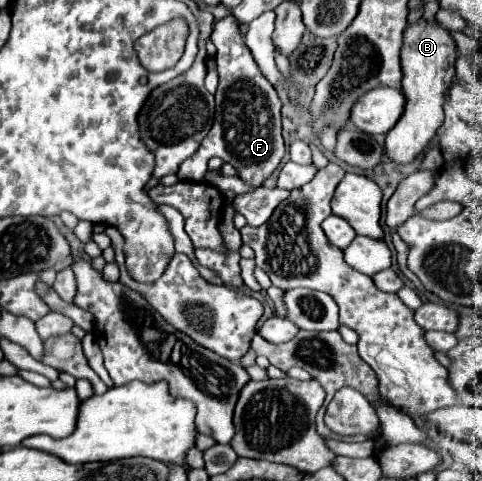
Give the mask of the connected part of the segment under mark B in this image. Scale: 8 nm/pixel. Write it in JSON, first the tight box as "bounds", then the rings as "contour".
{"bounds":[384,20,456,164],"contour":[[[418,20],[414,26],[408,26],[404,32],[402,44],[402,92],[406,98],[406,106],[396,126],[386,134],[384,154],[396,164],[410,164],[414,158],[430,144],[442,126],[444,112],[442,104],[446,100],[446,88],[450,88],[450,80],[456,76],[456,44],[450,40],[450,32],[440,24],[428,24]]]}

